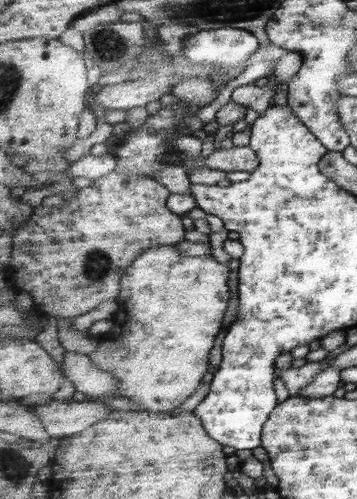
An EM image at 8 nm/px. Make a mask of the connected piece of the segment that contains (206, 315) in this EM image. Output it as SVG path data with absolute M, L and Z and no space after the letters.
M160 245L145 250L141 256L124 272L121 279L121 293L116 302L118 310L112 316L113 326L107 333L100 334L97 337L99 346L90 358L92 362L104 370L104 372L112 372L118 380L118 395L128 400L134 400L139 406L138 409L150 412L166 413L178 408L186 400L190 399L192 394L198 390L198 386L202 384L202 378L208 374L208 366L210 366L210 352L216 346L216 338L222 332L222 322L226 318L228 306L230 306L230 268L224 266L220 262L216 262L211 254L201 256L182 256L182 252L176 248L176 245Z

